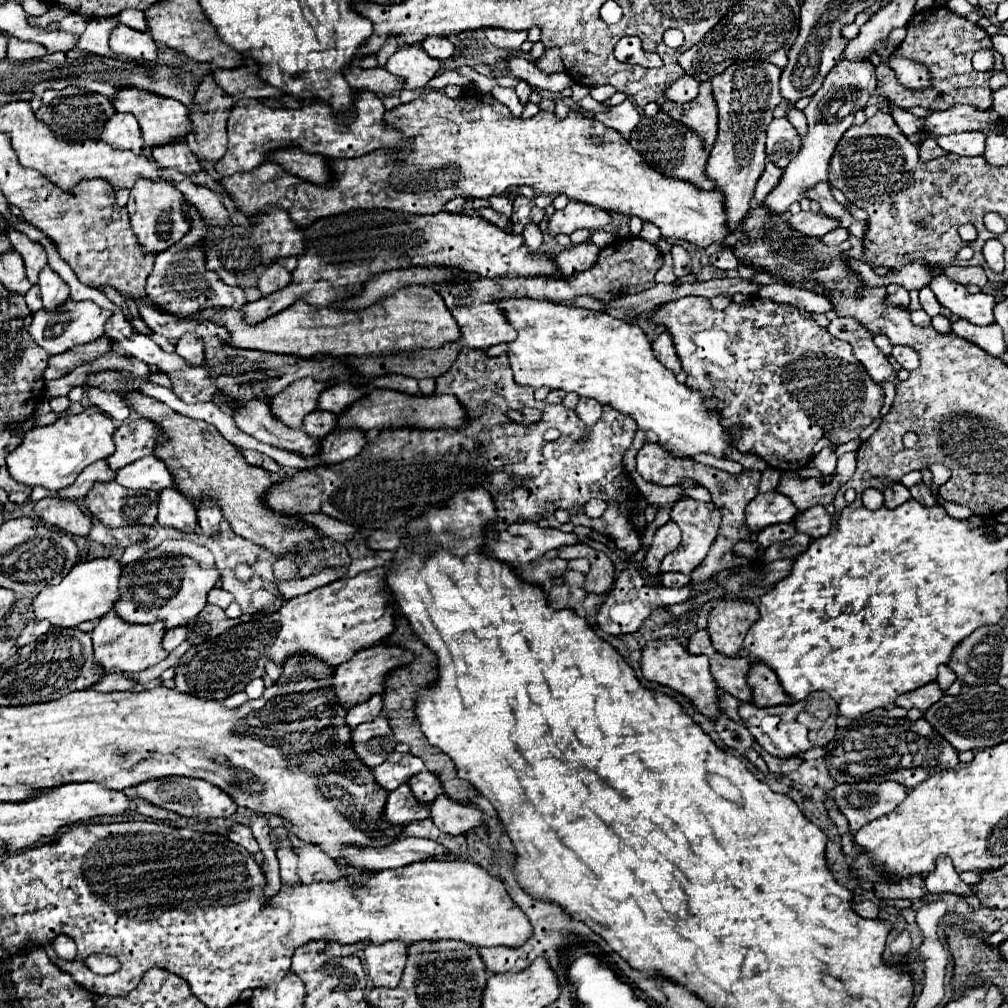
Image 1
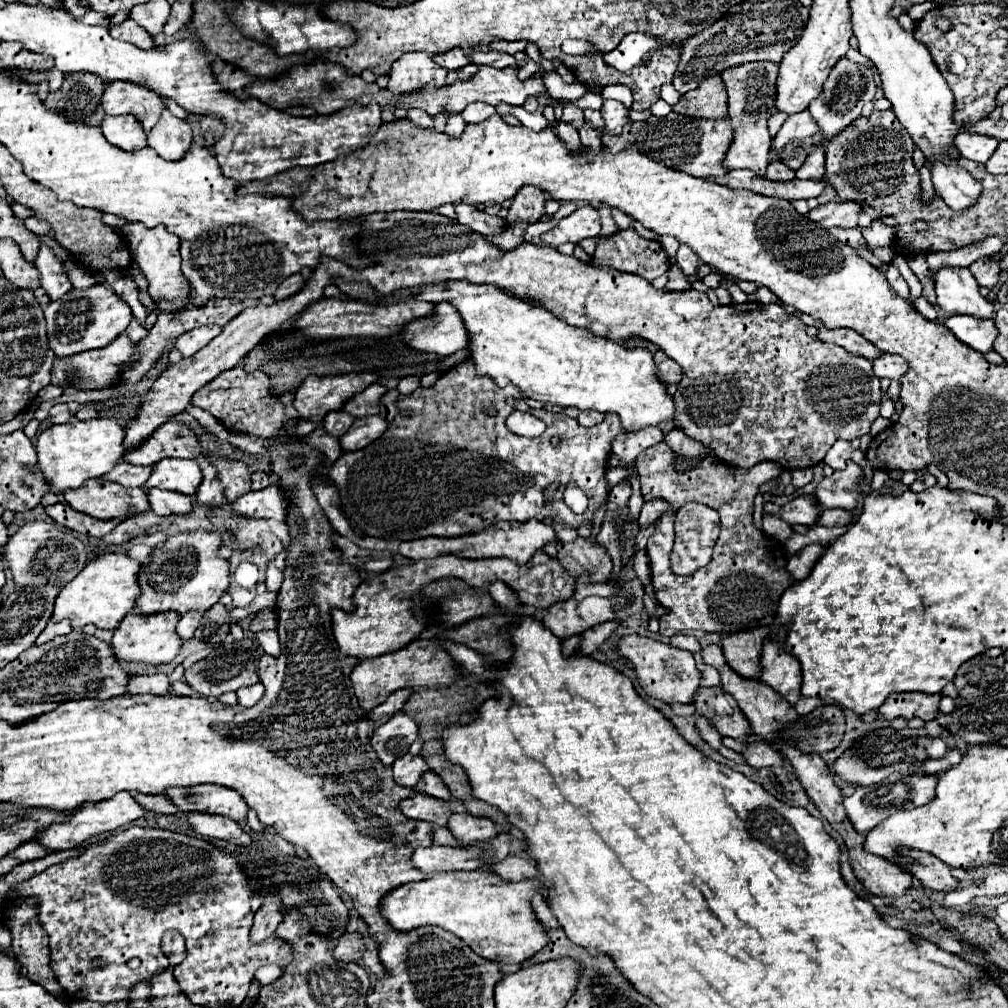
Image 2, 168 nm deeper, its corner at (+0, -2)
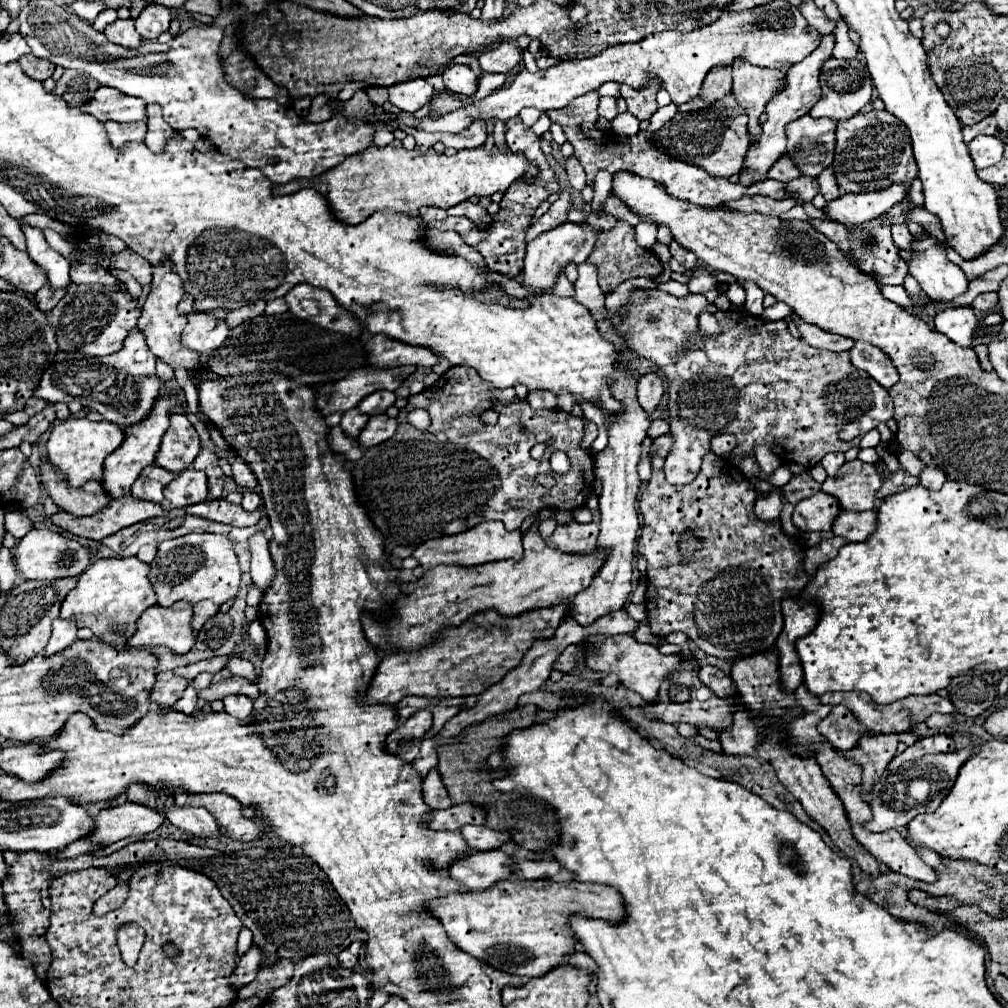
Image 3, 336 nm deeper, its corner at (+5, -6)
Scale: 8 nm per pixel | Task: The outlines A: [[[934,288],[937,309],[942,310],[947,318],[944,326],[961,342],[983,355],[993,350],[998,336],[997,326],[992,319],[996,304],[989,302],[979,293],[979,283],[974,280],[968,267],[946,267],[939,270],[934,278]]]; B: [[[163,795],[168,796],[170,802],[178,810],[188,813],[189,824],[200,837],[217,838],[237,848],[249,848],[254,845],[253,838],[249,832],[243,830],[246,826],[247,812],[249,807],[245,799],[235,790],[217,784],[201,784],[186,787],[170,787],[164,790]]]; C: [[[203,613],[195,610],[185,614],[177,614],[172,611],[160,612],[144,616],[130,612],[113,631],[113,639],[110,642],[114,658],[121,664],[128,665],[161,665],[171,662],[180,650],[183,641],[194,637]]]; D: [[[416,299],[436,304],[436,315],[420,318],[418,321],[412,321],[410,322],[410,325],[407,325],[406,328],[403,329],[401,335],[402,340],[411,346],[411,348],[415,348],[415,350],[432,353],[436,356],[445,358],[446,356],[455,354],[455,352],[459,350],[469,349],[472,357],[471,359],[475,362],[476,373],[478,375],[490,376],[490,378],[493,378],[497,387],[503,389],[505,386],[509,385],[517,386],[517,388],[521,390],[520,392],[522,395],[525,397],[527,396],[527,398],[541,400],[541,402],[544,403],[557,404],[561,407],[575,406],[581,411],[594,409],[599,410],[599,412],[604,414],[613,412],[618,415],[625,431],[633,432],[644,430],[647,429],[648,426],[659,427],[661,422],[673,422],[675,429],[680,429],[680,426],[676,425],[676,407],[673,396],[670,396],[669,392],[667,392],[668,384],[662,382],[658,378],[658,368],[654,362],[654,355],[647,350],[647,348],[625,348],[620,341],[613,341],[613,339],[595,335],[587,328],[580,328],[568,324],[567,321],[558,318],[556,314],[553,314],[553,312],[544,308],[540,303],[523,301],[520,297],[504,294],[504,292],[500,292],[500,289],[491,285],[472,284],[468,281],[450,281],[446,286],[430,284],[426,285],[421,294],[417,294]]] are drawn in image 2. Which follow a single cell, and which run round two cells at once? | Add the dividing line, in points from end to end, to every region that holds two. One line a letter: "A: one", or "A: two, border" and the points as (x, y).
A: two, border (946, 316), (964, 313), (970, 316), (991, 319)
B: two, border (188, 813), (204, 812), (227, 815), (242, 827)
C: two, border (180, 615), (175, 624), (175, 633), (182, 641)
D: two, border (436, 305), (440, 301), (445, 300), (458, 312), (468, 332), (468, 348)

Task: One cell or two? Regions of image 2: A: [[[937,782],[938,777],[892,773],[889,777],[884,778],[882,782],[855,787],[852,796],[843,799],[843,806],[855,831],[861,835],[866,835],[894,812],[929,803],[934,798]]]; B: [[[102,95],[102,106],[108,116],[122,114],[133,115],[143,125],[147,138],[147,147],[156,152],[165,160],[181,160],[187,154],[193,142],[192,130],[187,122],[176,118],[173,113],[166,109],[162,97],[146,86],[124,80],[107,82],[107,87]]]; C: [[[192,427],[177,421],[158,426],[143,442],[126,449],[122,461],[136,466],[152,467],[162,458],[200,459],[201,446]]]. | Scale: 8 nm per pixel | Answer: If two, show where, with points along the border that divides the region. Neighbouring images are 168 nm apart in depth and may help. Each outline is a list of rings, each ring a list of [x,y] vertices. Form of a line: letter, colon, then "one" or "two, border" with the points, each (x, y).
A: one
B: two, border (166, 109), (156, 122), (146, 135)
C: one

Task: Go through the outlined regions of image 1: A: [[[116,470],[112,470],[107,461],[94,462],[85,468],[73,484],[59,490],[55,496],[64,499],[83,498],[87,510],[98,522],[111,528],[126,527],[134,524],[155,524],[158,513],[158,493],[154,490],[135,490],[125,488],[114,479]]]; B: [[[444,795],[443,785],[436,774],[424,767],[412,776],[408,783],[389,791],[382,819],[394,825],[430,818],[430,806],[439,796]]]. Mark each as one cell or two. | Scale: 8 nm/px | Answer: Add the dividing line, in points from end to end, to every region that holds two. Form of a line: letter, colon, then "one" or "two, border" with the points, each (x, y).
A: two, border (113, 480), (97, 481), (84, 495), (84, 498)
B: two, border (408, 783), (412, 793), (418, 799), (425, 803), (431, 803)

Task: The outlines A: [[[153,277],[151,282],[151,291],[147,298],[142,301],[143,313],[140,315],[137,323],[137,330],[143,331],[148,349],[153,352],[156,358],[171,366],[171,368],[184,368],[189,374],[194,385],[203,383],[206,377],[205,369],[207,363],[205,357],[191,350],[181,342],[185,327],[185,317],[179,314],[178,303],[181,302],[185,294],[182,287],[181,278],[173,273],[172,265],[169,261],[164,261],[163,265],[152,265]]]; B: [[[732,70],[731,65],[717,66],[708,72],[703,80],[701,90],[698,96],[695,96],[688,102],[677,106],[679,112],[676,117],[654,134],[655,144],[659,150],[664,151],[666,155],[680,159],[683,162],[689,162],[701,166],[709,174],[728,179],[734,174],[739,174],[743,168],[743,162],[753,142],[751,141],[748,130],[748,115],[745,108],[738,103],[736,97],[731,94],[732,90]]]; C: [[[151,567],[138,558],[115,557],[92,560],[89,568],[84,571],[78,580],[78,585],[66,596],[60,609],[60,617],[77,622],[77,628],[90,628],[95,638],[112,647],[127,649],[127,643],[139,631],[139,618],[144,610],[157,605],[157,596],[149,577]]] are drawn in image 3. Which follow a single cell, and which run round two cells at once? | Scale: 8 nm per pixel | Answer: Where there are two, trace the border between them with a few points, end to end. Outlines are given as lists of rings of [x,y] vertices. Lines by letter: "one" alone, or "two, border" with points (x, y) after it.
A: one
B: two, border (730, 93), (705, 107), (679, 112)
C: one

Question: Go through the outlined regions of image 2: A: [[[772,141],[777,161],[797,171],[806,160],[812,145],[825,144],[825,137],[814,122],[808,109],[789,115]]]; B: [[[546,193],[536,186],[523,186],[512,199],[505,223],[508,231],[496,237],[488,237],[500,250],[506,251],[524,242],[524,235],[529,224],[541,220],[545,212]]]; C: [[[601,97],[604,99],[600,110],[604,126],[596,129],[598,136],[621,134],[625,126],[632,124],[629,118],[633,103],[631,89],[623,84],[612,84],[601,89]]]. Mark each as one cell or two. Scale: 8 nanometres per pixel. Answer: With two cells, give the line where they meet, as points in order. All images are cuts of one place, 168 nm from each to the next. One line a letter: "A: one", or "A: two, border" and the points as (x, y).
A: one
B: one
C: two, border (604, 100), (607, 98), (616, 99), (629, 109)

